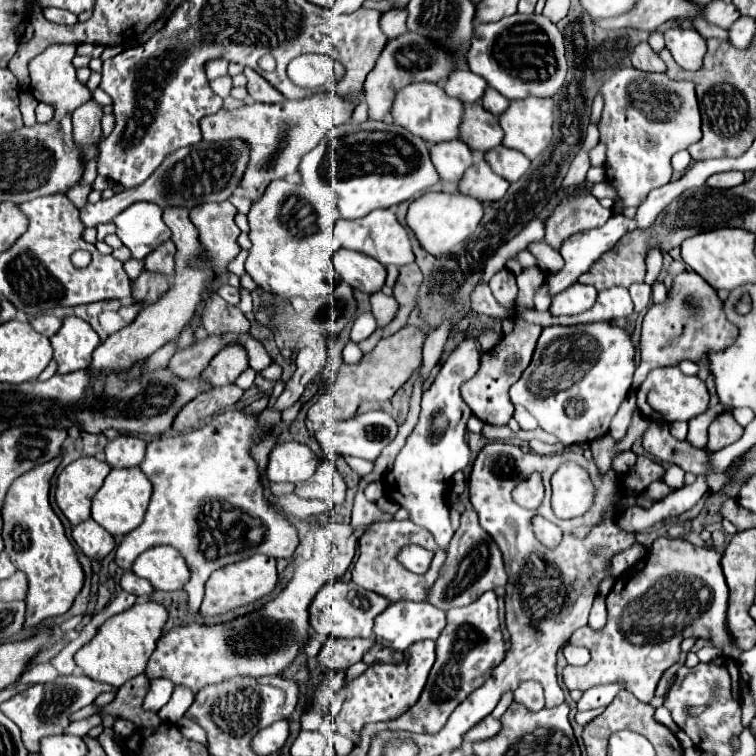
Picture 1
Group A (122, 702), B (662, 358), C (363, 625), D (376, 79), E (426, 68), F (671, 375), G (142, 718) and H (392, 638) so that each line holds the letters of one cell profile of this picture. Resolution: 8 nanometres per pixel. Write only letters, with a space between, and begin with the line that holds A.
A G
B
C
D E
F
H

